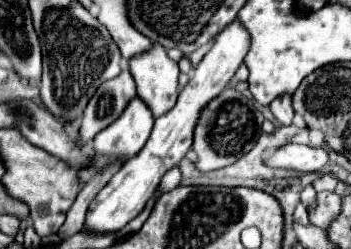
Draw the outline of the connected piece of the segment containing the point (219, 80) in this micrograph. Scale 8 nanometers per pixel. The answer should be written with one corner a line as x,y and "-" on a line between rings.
233,21
227,29
223,29
223,33
217,35
215,45
203,57
203,61
195,67
193,77
179,93
177,105
169,113
155,119
155,127
153,127
151,137
145,143
145,147
137,153
137,157
127,161
113,175
113,179
97,193
97,197
91,201
87,219
85,219
87,229
103,231
103,233
117,231
117,229
125,227
145,207
147,199
155,193
157,185
161,183
161,177
171,167
175,167
185,157
189,147
193,145
193,131
195,131
201,111
227,87
231,77
243,63
243,57
247,55
247,45
249,45
247,33
243,33
243,27
239,25
239,21

